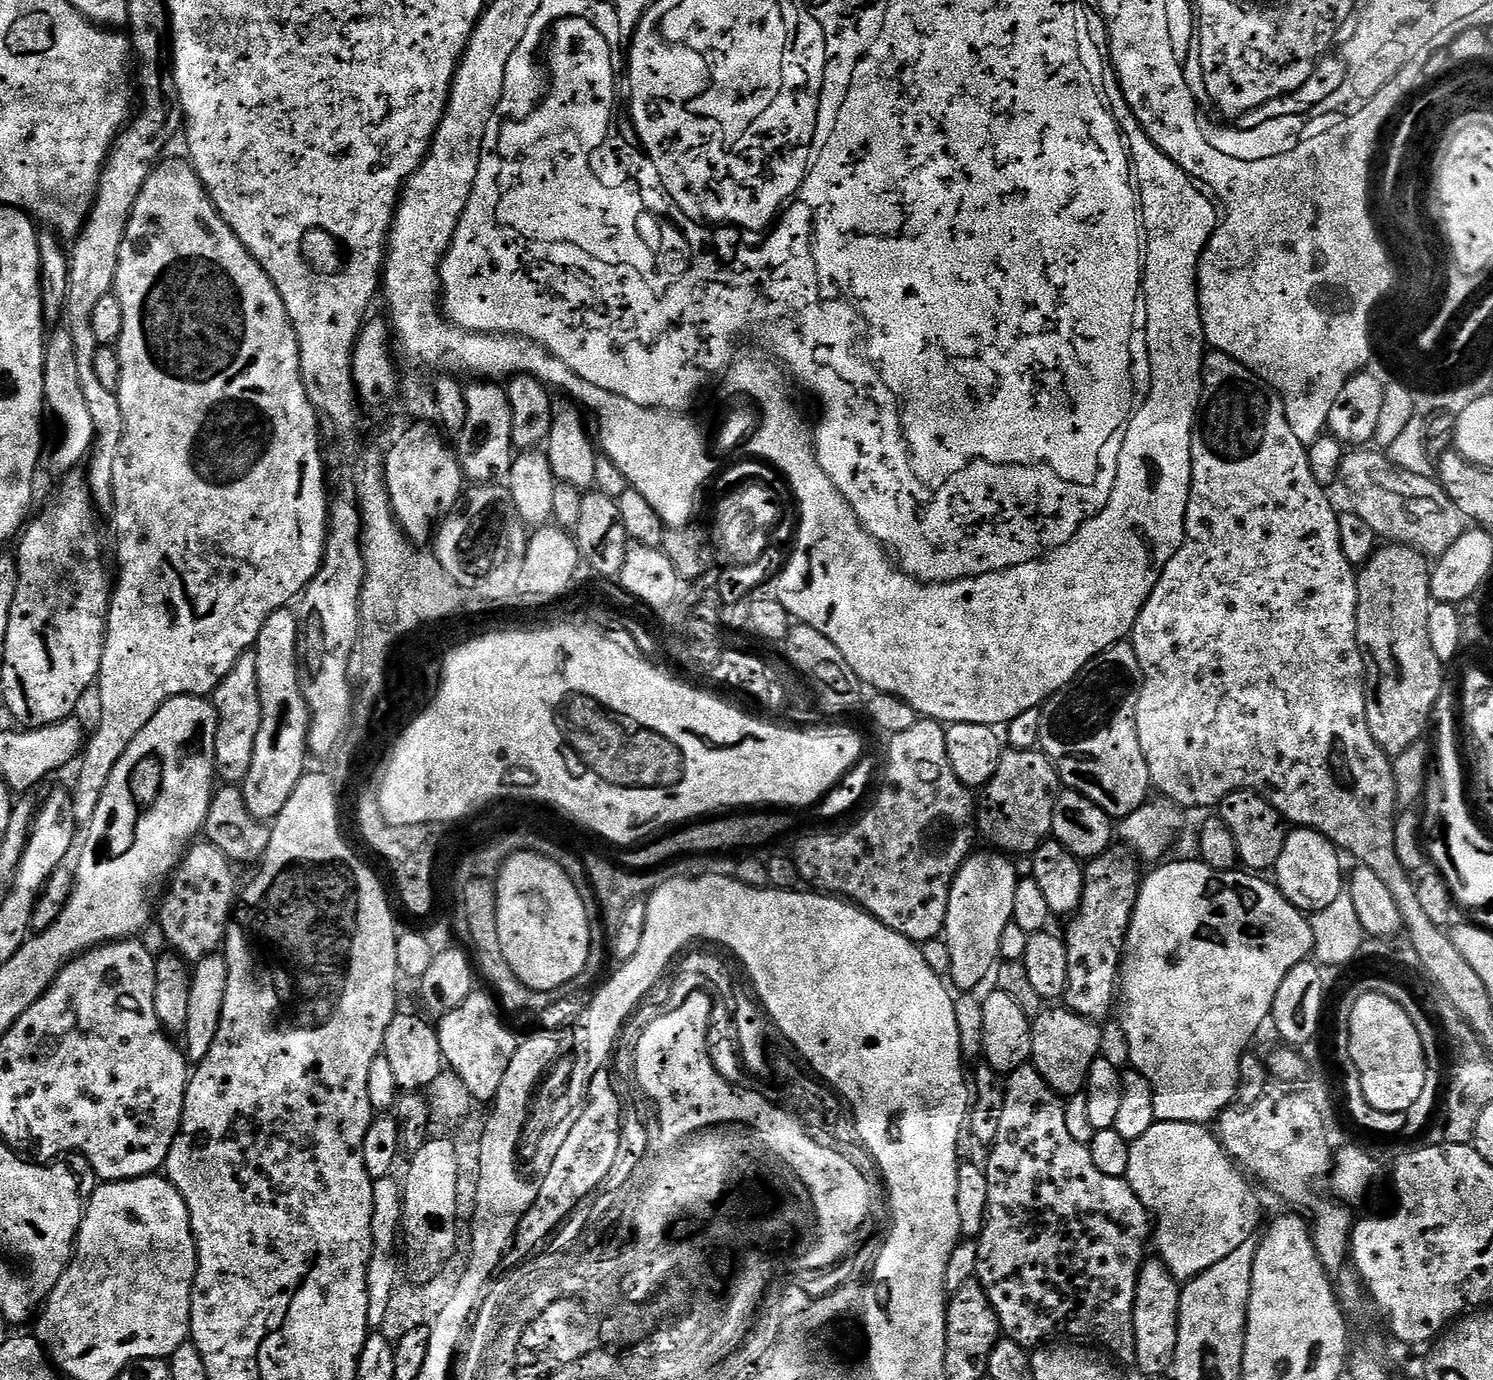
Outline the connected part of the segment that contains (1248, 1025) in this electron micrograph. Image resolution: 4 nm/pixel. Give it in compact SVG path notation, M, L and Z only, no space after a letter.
M1173 862L1173 863L1174 863L1174 864L1164 864L1164 863L1161 863L1161 864L1160 864L1160 865L1159 865L1159 866L1156 866L1156 867L1160 867L1160 866L1161 866L1161 868L1156 868L1156 869L1154 869L1154 870L1153 870L1153 872L1152 872L1152 873L1150 873L1150 874L1149 874L1149 876L1148 876L1148 873L1147 873L1147 875L1145 875L1145 876L1144 876L1144 877L1143 877L1143 880L1142 880L1142 883L1141 883L1141 886L1140 886L1140 894L1139 894L1139 896L1138 896L1138 898L1137 898L1137 899L1136 899L1136 905L1135 905L1135 906L1134 906L1134 910L1133 910L1133 911L1132 911L1132 921L1131 921L1131 922L1130 922L1130 926L1129 926L1129 927L1128 927L1128 935L1127 935L1127 936L1125 936L1125 937L1124 937L1124 954L1123 954L1123 957L1122 957L1122 963L1121 963L1121 965L1120 965L1120 975L1119 975L1119 977L1118 977L1118 996L1119 996L1119 999L1120 999L1120 1000L1121 1000L1121 1001L1122 1001L1122 1000L1123 1000L1123 999L1124 999L1124 1040L1125 1040L1125 1042L1126 1042L1126 1043L1128 1043L1128 1056L1129 1056L1129 1058L1130 1058L1130 1059L1132 1059L1132 1064L1131 1064L1131 1067L1132 1067L1132 1068L1133 1068L1133 1069L1135 1069L1135 1071L1138 1071L1138 1072L1140 1072L1140 1073L1142 1073L1142 1074L1143 1074L1143 1075L1144 1075L1144 1077L1145 1077L1145 1078L1146 1078L1146 1079L1147 1079L1147 1080L1148 1080L1148 1081L1149 1081L1149 1082L1150 1082L1150 1086L1151 1086L1151 1087L1152 1087L1152 1089L1153 1089L1153 1090L1154 1090L1154 1098L1155 1098L1155 1099L1156 1099L1156 1106L1157 1106L1157 1109L1159 1109L1159 1111L1160 1111L1160 1112L1161 1112L1161 1113L1163 1113L1163 1115L1164 1115L1164 1116L1165 1116L1165 1117L1167 1117L1167 1119L1169 1119L1169 1120L1191 1120L1191 1121L1192 1121L1192 1122L1193 1122L1193 1123L1196 1123L1196 1124L1202 1124L1202 1125L1207 1125L1207 1124L1208 1124L1208 1123L1209 1123L1209 1121L1208 1121L1208 1120L1212 1120L1212 1121L1215 1121L1215 1120L1216 1120L1216 1119L1217 1119L1217 1117L1219 1117L1219 1115L1220 1115L1220 1113L1221 1113L1221 1112L1223 1112L1223 1111L1224 1111L1224 1109L1225 1109L1225 1108L1227 1108L1227 1107L1229 1107L1229 1105L1231 1105L1231 1104L1232 1104L1232 1103L1233 1103L1233 1100L1234 1100L1234 1099L1235 1099L1235 1098L1236 1098L1236 1097L1237 1097L1237 1081L1238 1081L1238 1080L1239 1080L1239 1078L1240 1078L1240 1076L1239 1076L1239 1060L1240 1060L1240 1056L1241 1056L1241 1055L1243 1055L1243 1053L1244 1053L1244 1052L1245 1052L1245 1051L1247 1051L1247 1050L1248 1050L1248 1049L1249 1049L1249 1048L1250 1048L1250 1045L1251 1045L1251 1044L1252 1044L1252 1042L1251 1042L1251 1040L1252 1040L1252 1039L1254 1039L1254 1038L1255 1038L1255 1036L1256 1036L1256 1031L1258 1031L1258 1030L1259 1030L1259 1028L1260 1028L1260 1027L1262 1027L1262 1026L1263 1026L1263 1024L1264 1024L1264 1020L1265 1020L1265 1024L1266 1024L1266 1021L1267 1021L1267 1020L1268 1020L1268 1019L1269 1019L1269 1017L1271 1017L1271 1014L1272 1014L1272 1007L1273 1007L1273 1006L1274 1006L1274 998L1275 998L1275 997L1276 997L1276 995L1277 995L1277 994L1278 994L1278 986L1282 986L1282 978L1286 978L1286 974L1290 974L1290 970L1294 970L1294 966L1298 966L1298 965L1299 965L1299 964L1301 964L1301 963L1302 963L1302 961L1304 961L1304 960L1307 960L1307 959L1309 959L1309 957L1311 957L1311 956L1312 956L1312 955L1313 955L1313 952L1314 952L1314 930L1313 930L1313 929L1312 929L1312 922L1311 922L1311 919L1309 919L1309 917L1308 917L1308 916L1307 916L1307 915L1305 915L1305 916L1303 916L1303 914L1302 914L1302 913L1300 913L1300 912L1303 912L1303 911L1301 911L1301 909L1300 909L1300 908L1299 908L1299 907L1297 907L1297 905L1295 905L1295 904L1293 904L1293 903L1292 903L1292 901L1290 901L1290 900L1288 900L1288 899L1287 899L1287 897L1285 897L1285 896L1284 896L1284 895L1282 895L1282 893L1280 893L1280 889L1279 889L1279 888L1277 888L1277 887L1276 887L1276 885L1275 885L1275 883L1273 883L1273 881L1272 881L1272 880L1271 880L1271 879L1268 879L1268 880L1263 880L1263 878L1262 878L1262 877L1260 877L1260 876L1263 876L1263 875L1260 875L1260 874L1253 874L1253 873L1252 873L1252 872L1251 872L1251 871L1248 871L1248 870L1221 870L1221 869L1219 869L1219 868L1211 868L1211 866L1210 866L1210 865L1209 865L1209 864L1205 864L1205 863L1203 863L1203 862Z

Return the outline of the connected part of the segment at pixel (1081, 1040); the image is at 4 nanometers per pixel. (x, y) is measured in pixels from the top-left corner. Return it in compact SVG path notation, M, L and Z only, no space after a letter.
M1048 1006L1032 1020L1032 1055L1031 1059L1035 1062L1037 1068L1043 1073L1046 1082L1059 1092L1061 1096L1067 1098L1077 1095L1088 1083L1088 1071L1096 1057L1101 1055L1102 1048L1100 1043L1103 1042L1104 1036L1100 1033L1100 1028L1095 1019L1081 1014L1068 1006Z

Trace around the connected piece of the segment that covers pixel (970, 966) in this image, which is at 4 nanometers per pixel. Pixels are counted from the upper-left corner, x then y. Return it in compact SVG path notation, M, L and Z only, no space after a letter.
M991 851L971 854L951 886L944 939L950 950L951 970L948 976L953 980L953 987L956 986L960 992L979 989L988 974L993 973L1001 955L1002 934L1013 921L1014 895L1020 877L1011 857Z

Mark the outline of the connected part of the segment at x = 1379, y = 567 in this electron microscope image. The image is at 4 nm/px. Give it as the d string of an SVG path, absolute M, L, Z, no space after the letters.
M1389 543L1386 547L1377 547L1376 553L1368 563L1359 569L1358 610L1356 611L1356 633L1358 646L1364 655L1366 673L1366 722L1374 742L1389 757L1402 754L1411 744L1417 743L1432 716L1432 707L1444 688L1445 665L1440 663L1438 654L1430 646L1430 610L1432 598L1432 578L1430 564L1426 556L1406 544Z

